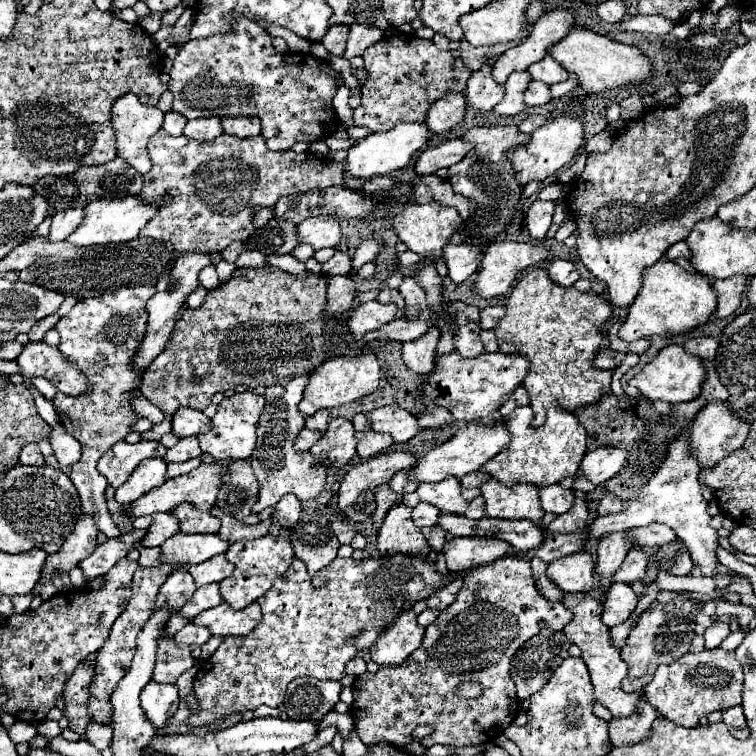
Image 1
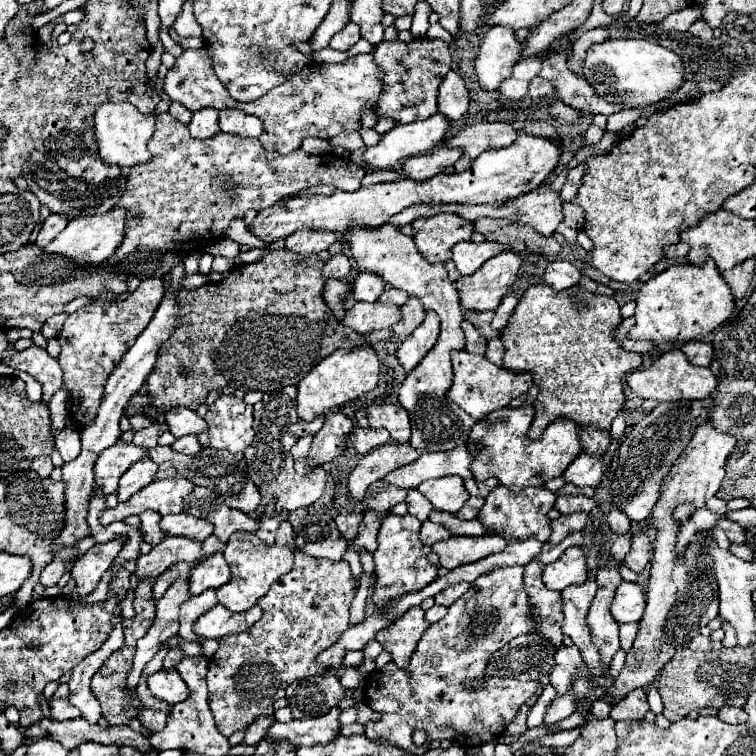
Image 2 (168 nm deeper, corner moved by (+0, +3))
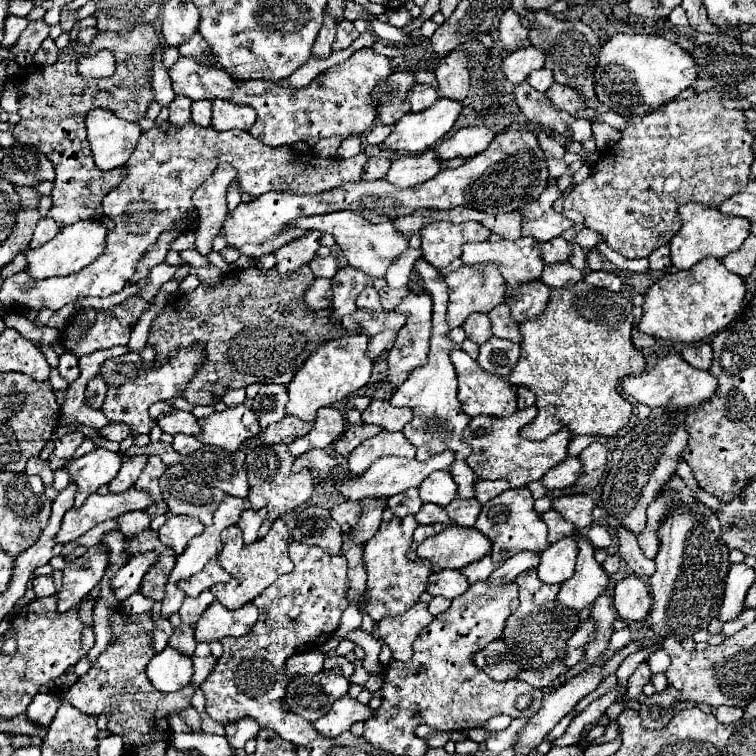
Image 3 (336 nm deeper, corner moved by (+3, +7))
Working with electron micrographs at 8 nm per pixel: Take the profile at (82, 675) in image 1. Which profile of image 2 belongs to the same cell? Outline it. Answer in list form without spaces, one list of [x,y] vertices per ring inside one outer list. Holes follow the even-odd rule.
[[[61,684],[53,696],[53,706],[51,706],[51,718],[53,720],[71,720],[79,718],[79,710],[69,704],[69,686]]]

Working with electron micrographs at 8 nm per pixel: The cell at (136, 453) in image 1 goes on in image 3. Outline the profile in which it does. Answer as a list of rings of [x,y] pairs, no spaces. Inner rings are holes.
[[[96,448],[80,458],[72,458],[66,464],[66,472],[70,474],[70,482],[74,482],[78,488],[74,506],[78,508],[102,484],[108,484],[118,474],[120,466],[122,466],[122,454],[110,452],[106,448]]]

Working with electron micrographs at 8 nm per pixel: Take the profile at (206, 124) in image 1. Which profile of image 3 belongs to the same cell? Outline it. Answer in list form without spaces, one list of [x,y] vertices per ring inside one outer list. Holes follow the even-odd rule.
[[[200,100],[200,102],[192,104],[192,120],[194,120],[194,124],[198,124],[202,128],[208,128],[210,118],[212,118],[212,102]]]

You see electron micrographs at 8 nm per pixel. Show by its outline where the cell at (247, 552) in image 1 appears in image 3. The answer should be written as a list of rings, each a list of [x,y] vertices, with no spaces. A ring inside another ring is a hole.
[[[276,520],[270,528],[270,532],[262,538],[256,540],[252,544],[244,544],[242,542],[242,532],[238,526],[230,526],[222,532],[222,542],[224,548],[218,554],[218,562],[220,566],[232,576],[232,580],[228,584],[216,584],[210,588],[210,592],[216,596],[216,600],[228,608],[228,610],[238,610],[244,604],[252,602],[254,596],[258,596],[264,588],[268,588],[270,584],[276,582],[278,576],[292,572],[294,564],[288,558],[288,542],[290,542],[290,534],[286,530],[284,520]]]

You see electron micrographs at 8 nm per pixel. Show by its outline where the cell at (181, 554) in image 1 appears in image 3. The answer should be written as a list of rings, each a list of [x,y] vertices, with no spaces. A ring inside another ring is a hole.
[[[154,552],[148,554],[140,554],[140,556],[132,556],[124,568],[120,568],[114,576],[112,576],[112,592],[116,592],[116,600],[124,602],[128,596],[132,596],[140,582],[142,576],[148,572],[148,568],[156,562]]]

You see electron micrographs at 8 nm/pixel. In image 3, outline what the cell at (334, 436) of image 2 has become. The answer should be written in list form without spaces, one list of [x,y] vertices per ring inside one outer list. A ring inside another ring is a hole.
[[[332,406],[320,408],[314,420],[314,428],[306,436],[300,436],[290,444],[290,454],[302,456],[304,452],[314,448],[328,448],[342,434],[342,430],[344,430],[342,414]]]

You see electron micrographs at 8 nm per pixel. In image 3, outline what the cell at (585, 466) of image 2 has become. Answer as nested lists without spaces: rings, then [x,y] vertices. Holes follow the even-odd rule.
[[[566,458],[556,468],[550,468],[542,476],[540,482],[546,490],[562,490],[562,488],[572,486],[576,482],[576,478],[580,476],[580,472],[582,472],[580,460],[578,458]]]

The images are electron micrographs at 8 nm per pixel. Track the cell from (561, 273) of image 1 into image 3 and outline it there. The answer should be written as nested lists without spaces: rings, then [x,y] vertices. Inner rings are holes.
[[[570,262],[546,264],[540,280],[550,288],[568,288],[568,286],[584,280],[584,272],[576,270]]]

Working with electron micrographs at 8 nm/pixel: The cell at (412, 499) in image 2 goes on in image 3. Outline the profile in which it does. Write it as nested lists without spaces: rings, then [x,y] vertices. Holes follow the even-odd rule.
[[[408,488],[406,492],[400,492],[400,494],[392,496],[392,498],[388,498],[386,504],[388,504],[388,508],[392,510],[394,516],[404,518],[408,514],[416,514],[420,510],[420,506],[422,506],[422,500],[418,496],[418,488]]]

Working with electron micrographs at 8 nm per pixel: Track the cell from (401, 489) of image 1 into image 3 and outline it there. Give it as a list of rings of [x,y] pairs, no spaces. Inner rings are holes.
[[[364,498],[362,500],[362,516],[356,524],[356,528],[350,532],[350,538],[354,544],[364,546],[376,532],[382,522],[382,510],[386,508],[386,502],[382,498]]]

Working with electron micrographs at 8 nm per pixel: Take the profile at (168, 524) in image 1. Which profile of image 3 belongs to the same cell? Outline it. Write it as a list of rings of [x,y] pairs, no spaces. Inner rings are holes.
[[[128,512],[120,516],[116,522],[118,522],[118,530],[124,532],[124,536],[132,538],[150,526],[150,516],[146,512]]]

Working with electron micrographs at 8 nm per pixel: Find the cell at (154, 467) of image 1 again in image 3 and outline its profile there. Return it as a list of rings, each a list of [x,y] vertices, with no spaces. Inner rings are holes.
[[[124,456],[124,466],[116,474],[116,478],[108,482],[110,492],[124,492],[124,490],[132,488],[134,482],[138,480],[140,472],[144,470],[146,462],[148,462],[148,456]]]

